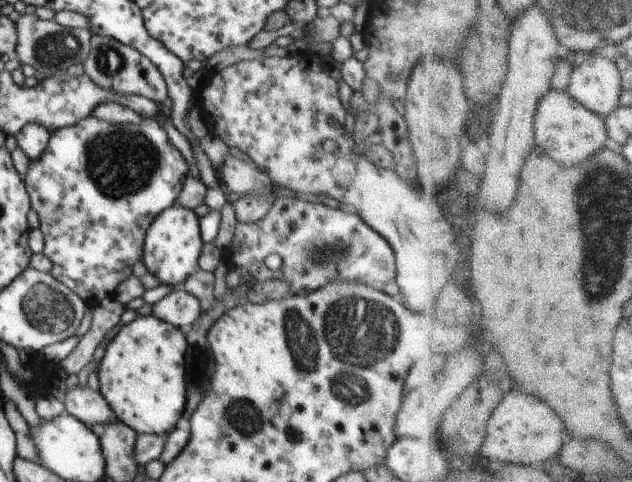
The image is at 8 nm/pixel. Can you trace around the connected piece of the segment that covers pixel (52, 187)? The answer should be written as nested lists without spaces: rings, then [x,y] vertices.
[[[89,115],[76,125],[51,132],[45,152],[37,160],[30,161],[28,171],[23,176],[27,194],[30,196],[30,207],[37,211],[40,229],[45,237],[43,253],[53,263],[50,274],[74,293],[77,293],[77,296],[80,296],[91,308],[105,297],[114,297],[118,284],[127,280],[132,275],[133,266],[139,260],[142,261],[144,238],[151,223],[160,212],[177,204],[176,200],[181,194],[184,180],[189,174],[188,170],[189,165],[187,165],[185,157],[171,144],[167,132],[155,119],[143,119],[139,124],[111,124]]]

